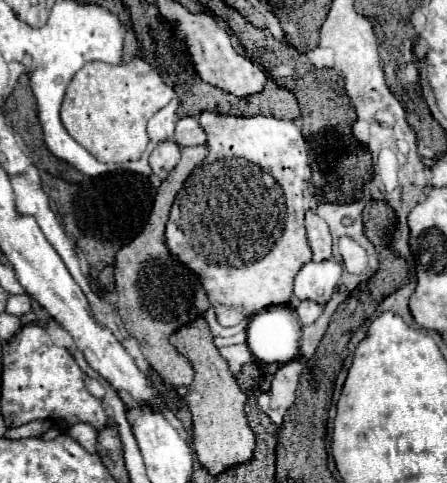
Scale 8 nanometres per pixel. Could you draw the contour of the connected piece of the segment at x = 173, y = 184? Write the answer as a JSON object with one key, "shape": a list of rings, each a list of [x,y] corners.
{"shape":[[[186,146],[182,148],[182,158],[176,164],[176,168],[168,174],[166,180],[162,180],[162,186],[158,188],[158,194],[154,198],[148,222],[144,230],[126,246],[122,246],[116,254],[116,292],[118,292],[118,314],[124,320],[126,330],[130,336],[134,336],[140,344],[140,350],[144,358],[150,362],[150,366],[160,374],[164,384],[170,386],[188,386],[194,378],[192,364],[186,356],[182,356],[172,344],[170,334],[178,330],[178,326],[184,326],[186,322],[192,322],[194,318],[202,316],[208,310],[208,298],[198,282],[198,276],[194,276],[186,266],[176,262],[172,254],[166,250],[164,244],[164,226],[168,222],[168,214],[172,208],[172,202],[182,188],[184,180],[190,176],[190,172],[208,156],[208,146]]]}

